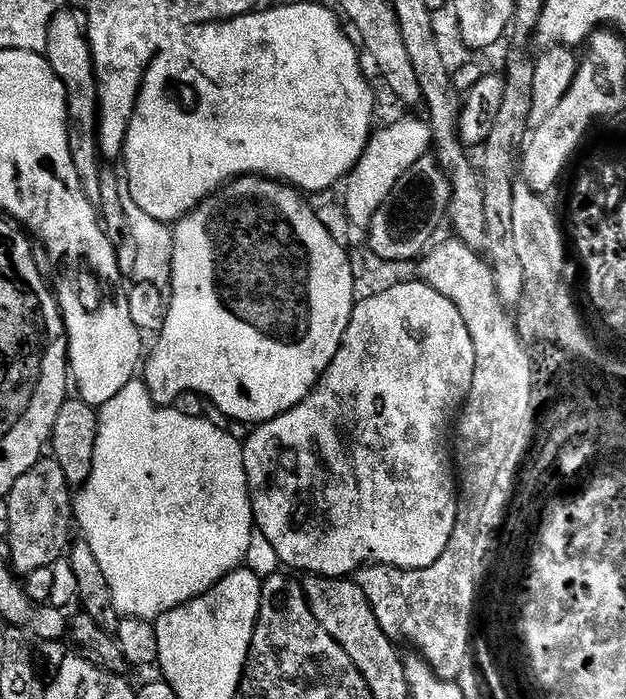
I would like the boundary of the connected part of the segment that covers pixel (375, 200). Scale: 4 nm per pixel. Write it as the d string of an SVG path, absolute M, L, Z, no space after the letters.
M401 118L393 125L386 125L373 131L362 158L347 177L348 189L344 192L344 208L348 211L348 220L354 227L366 230L372 225L372 219L391 196L394 186L423 156L429 155L432 148L432 132L428 129L427 119L408 120Z

